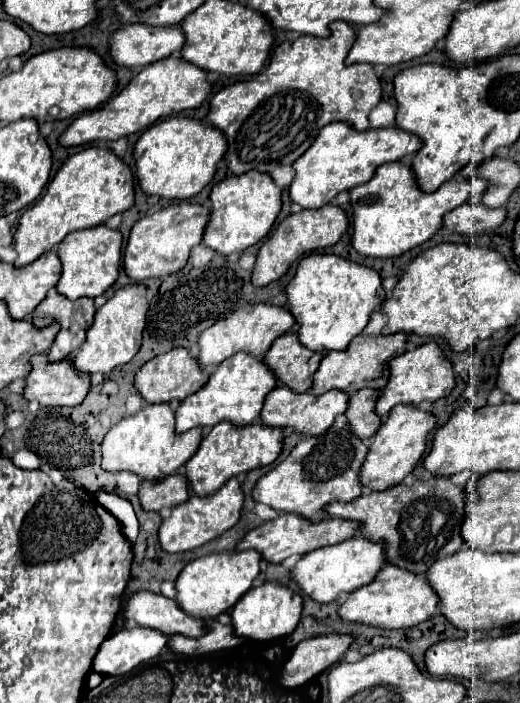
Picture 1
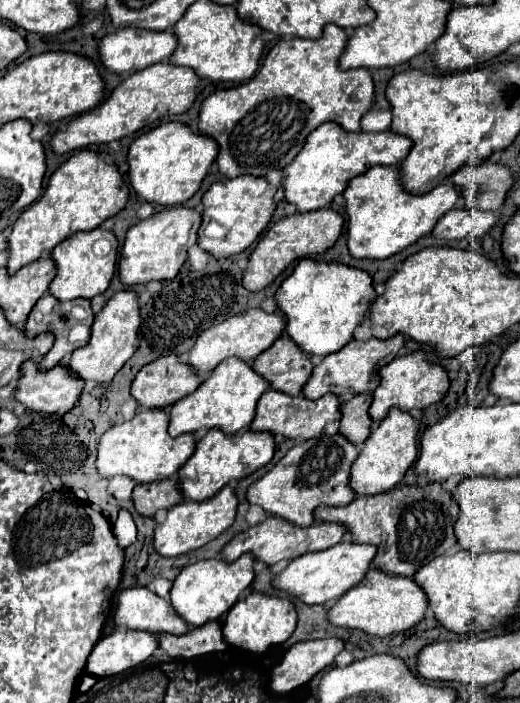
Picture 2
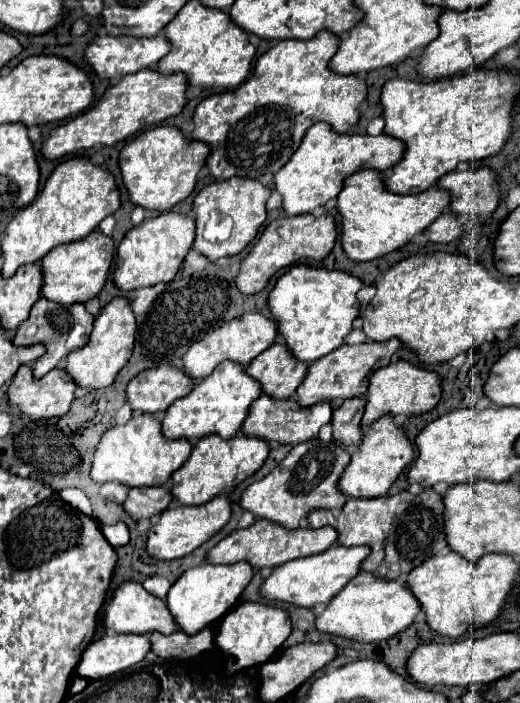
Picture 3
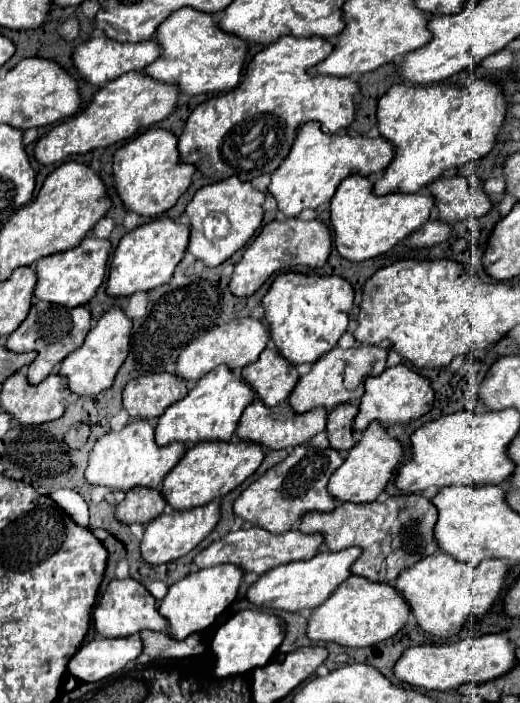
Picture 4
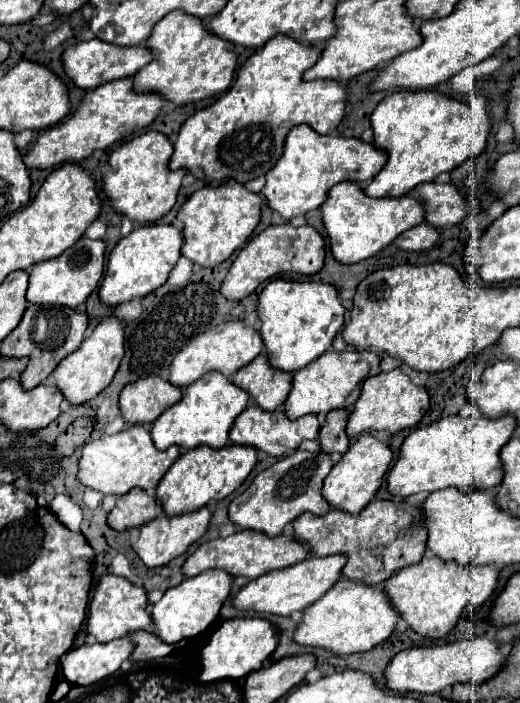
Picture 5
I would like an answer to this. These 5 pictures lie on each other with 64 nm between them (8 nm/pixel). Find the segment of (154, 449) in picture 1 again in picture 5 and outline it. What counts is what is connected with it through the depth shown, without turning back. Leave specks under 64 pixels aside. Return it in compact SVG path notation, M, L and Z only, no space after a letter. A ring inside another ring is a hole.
M136 424L128 426L126 430L114 436L104 436L94 442L86 442L82 448L82 456L78 460L76 478L80 480L82 486L98 490L102 494L122 496L132 488L142 488L146 492L152 492L162 480L162 476L168 472L168 468L174 464L178 454L180 448L168 448L166 452L158 452L150 440L148 426Z

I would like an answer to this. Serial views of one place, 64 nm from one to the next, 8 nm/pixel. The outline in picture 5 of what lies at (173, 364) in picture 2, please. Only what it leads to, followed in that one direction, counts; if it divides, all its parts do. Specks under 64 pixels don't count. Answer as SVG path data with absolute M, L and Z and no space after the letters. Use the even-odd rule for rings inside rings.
M148 376L122 388L118 408L126 424L150 424L180 398L180 388L174 388L158 376Z

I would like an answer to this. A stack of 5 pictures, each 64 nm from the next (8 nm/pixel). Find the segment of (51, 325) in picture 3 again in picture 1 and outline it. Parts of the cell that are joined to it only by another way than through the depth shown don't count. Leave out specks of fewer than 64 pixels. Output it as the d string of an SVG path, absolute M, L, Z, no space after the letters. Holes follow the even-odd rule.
M56 290L48 292L48 296L34 308L30 316L34 328L46 328L54 322L60 324L60 332L48 352L48 362L64 360L80 348L86 338L86 330L94 320L94 312L96 308L90 298L78 298L72 302ZM74 308L82 308L82 312L76 312Z

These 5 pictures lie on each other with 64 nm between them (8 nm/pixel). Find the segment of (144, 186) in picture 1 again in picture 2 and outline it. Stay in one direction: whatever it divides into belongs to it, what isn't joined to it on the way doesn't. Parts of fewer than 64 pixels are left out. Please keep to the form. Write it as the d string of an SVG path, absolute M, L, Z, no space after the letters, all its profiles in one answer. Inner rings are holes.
M164 122L140 134L128 148L128 180L136 196L160 206L174 206L186 202L200 188L208 166L214 162L216 144L180 122Z

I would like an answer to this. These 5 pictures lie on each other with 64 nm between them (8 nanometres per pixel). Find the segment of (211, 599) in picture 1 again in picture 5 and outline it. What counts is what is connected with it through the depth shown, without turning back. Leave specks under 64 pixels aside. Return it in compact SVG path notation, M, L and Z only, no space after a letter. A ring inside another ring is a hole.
M206 570L198 578L196 576L188 578L178 586L166 590L162 600L156 602L150 612L154 636L158 636L166 644L176 644L180 640L190 640L200 636L218 618L222 604L230 596L230 584L232 584L232 576L226 576L226 572Z

